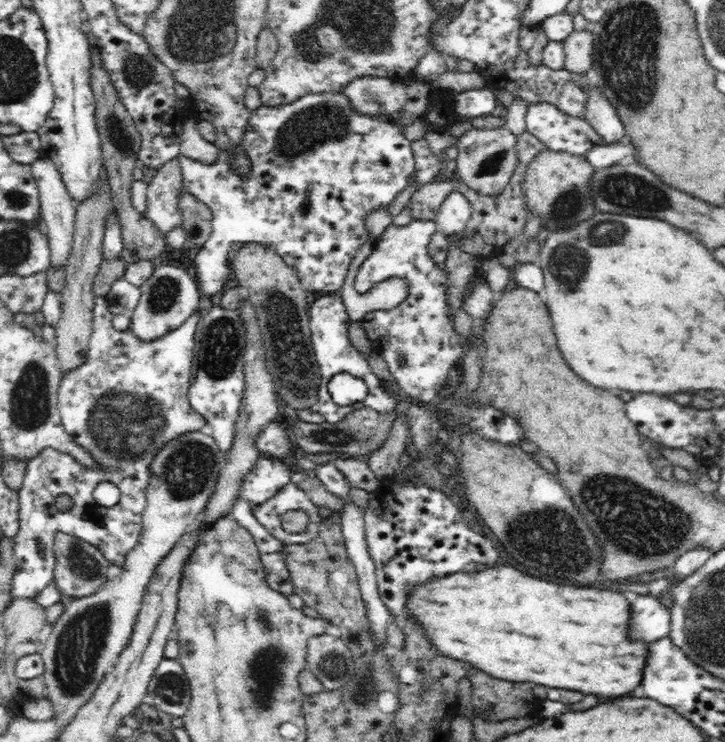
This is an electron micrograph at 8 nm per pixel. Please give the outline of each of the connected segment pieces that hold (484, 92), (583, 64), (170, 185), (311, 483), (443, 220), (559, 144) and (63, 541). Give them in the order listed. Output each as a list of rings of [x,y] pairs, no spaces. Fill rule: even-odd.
[[[484,86],[458,93],[454,96],[452,110],[458,117],[464,118],[493,115],[500,105],[492,91],[488,86]]]
[[[574,30],[563,43],[565,69],[576,75],[590,71],[593,64],[593,34],[588,30]]]
[[[177,159],[170,160],[158,169],[147,183],[147,216],[162,234],[173,228],[182,227],[177,198],[183,188],[181,170]]]
[[[305,471],[294,472],[291,482],[296,484],[318,509],[326,508],[331,512],[332,510],[340,510],[344,506],[344,501],[340,501],[338,497],[328,492],[314,472],[308,474]]]
[[[457,190],[452,191],[438,209],[434,216],[435,223],[445,235],[456,236],[460,230],[464,230],[468,219],[471,217],[471,206],[468,199]]]
[[[553,104],[528,105],[524,121],[526,131],[540,139],[548,150],[583,156],[588,149],[602,144],[586,120],[566,116]]]
[[[57,533],[55,536],[56,566],[54,568],[53,581],[60,589],[64,599],[81,598],[95,594],[108,581],[111,562],[106,560],[95,546],[81,542],[63,533]]]

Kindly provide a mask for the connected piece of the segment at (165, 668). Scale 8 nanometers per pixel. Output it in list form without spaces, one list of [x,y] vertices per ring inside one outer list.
[[[163,658],[151,676],[147,697],[157,709],[181,717],[191,701],[191,688],[183,666],[174,659]]]

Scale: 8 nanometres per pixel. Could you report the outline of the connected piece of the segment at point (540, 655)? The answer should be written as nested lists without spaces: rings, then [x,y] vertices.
[[[488,566],[474,572],[459,571],[450,575],[440,575],[430,579],[427,583],[416,585],[408,594],[406,600],[406,613],[414,616],[426,624],[428,634],[432,638],[432,642],[438,646],[440,654],[446,657],[452,657],[457,661],[466,660],[469,664],[484,671],[486,674],[494,678],[510,681],[510,682],[534,682],[534,684],[542,684],[548,688],[566,688],[566,690],[576,690],[582,694],[594,694],[594,696],[622,696],[632,692],[634,688],[640,686],[640,666],[644,666],[644,646],[628,646],[628,642],[624,642],[624,636],[627,636],[627,624],[631,620],[630,601],[631,596],[614,590],[600,590],[600,588],[588,588],[588,586],[568,586],[568,584],[556,584],[556,582],[548,582],[542,578],[534,578],[534,576],[526,576],[524,572],[510,568],[510,566]]]

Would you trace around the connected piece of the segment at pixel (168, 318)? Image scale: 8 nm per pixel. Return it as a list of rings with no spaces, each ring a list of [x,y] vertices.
[[[174,266],[156,267],[148,280],[139,286],[139,299],[131,312],[128,329],[144,340],[158,339],[182,326],[192,314],[200,310],[200,296],[192,276]]]

